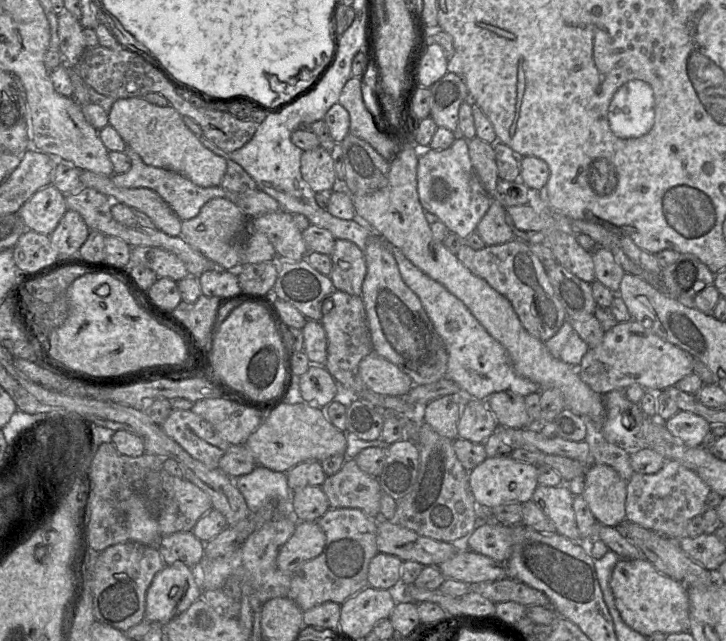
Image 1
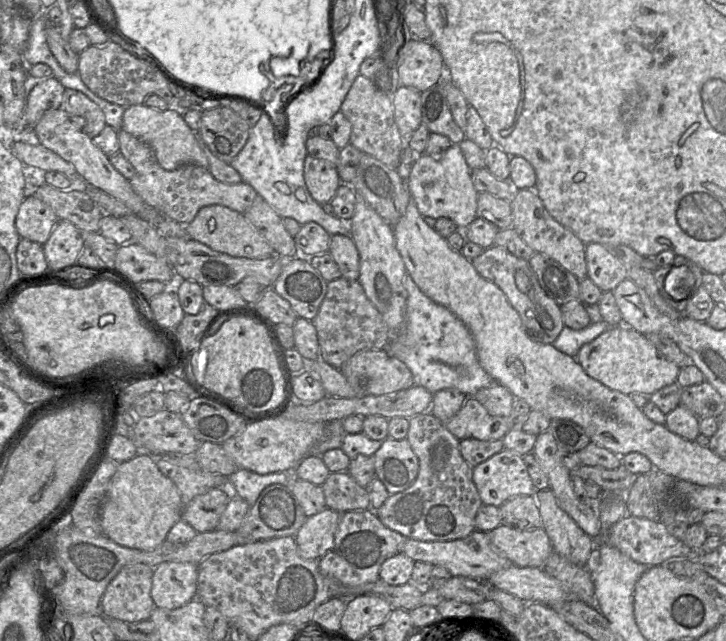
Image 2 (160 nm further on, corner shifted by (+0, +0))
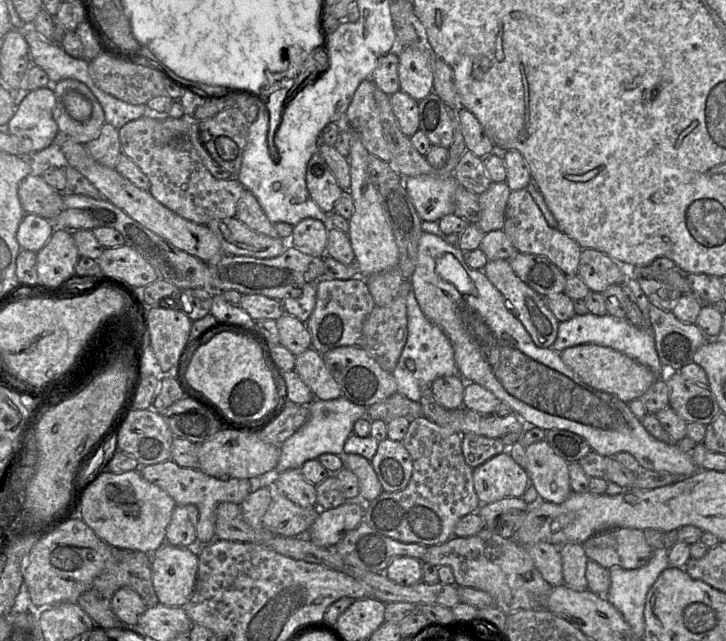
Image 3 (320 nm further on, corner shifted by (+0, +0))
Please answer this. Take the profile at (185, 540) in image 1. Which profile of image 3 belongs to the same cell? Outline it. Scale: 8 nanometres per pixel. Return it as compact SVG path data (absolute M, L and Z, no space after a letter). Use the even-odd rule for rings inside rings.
M176 505L166 528L166 542L176 547L194 547L198 517L195 505Z

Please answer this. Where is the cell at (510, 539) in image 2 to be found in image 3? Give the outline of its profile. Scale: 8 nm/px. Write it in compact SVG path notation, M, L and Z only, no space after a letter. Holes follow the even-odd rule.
M538 542L524 548L547 583L552 587L564 584L562 559L558 546L546 542Z

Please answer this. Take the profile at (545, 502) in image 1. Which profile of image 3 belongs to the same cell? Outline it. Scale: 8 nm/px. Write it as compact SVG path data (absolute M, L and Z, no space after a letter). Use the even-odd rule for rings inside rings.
M565 544L559 546L562 559L564 584L571 589L582 591L587 589L586 564L588 558L582 544Z

